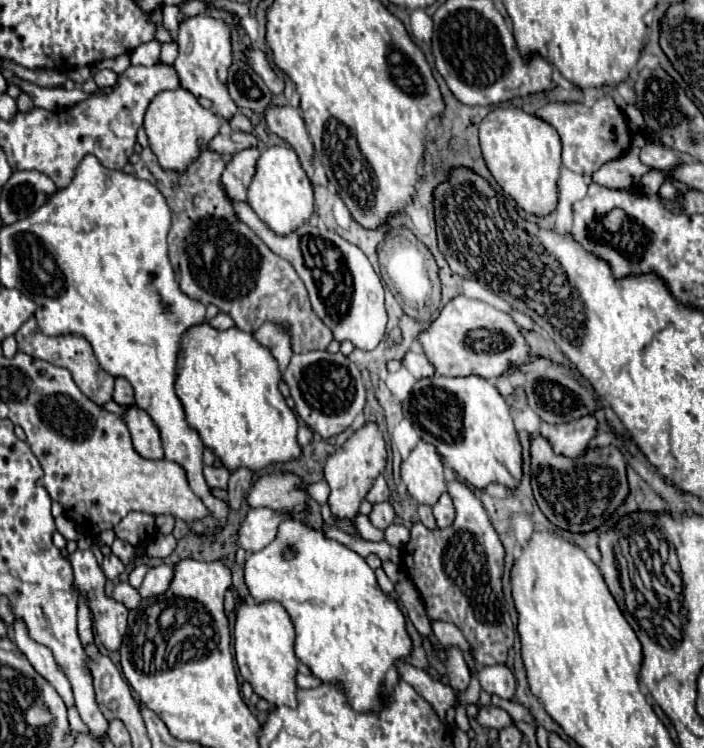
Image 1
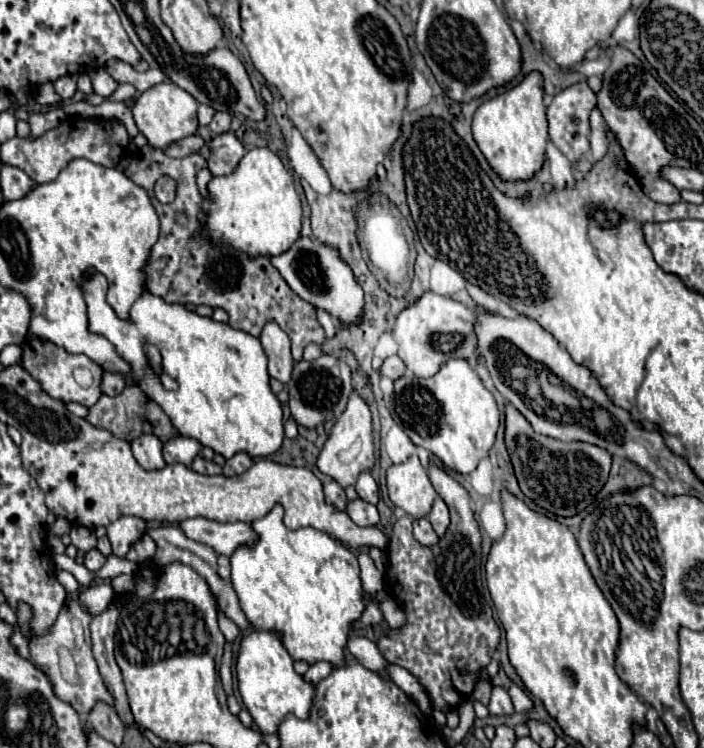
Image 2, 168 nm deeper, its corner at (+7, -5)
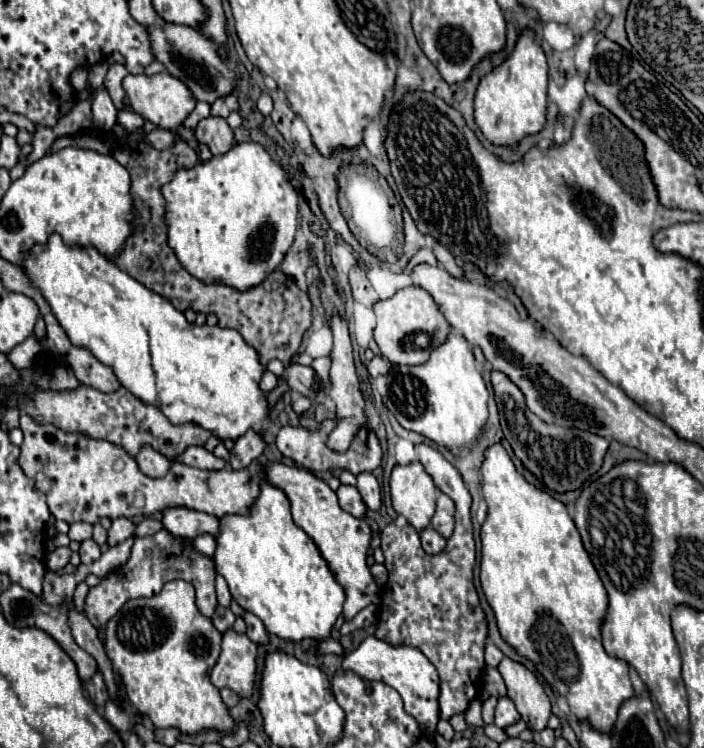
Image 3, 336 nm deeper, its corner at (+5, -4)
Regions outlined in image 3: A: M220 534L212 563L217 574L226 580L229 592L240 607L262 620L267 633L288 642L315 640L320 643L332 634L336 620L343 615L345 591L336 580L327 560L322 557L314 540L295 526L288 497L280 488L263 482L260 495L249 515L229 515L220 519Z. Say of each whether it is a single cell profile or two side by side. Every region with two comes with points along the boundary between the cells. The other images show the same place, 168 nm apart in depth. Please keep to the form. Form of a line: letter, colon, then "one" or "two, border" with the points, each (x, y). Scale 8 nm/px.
A: one

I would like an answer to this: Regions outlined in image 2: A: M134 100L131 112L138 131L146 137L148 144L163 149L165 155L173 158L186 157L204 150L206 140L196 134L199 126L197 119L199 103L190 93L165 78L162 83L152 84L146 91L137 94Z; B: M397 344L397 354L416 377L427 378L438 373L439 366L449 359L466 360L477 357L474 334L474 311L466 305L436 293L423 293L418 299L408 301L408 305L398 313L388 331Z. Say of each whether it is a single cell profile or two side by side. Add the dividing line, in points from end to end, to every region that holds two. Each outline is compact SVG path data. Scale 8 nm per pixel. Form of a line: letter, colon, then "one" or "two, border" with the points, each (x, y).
A: two, border (195, 134), (188, 134), (178, 140), (171, 141), (163, 150)
B: one

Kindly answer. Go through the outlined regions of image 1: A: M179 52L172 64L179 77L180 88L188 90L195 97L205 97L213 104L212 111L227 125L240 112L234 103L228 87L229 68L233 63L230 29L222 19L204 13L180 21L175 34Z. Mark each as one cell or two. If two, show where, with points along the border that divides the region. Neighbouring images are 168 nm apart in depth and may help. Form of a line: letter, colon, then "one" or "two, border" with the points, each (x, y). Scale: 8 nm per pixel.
A: one

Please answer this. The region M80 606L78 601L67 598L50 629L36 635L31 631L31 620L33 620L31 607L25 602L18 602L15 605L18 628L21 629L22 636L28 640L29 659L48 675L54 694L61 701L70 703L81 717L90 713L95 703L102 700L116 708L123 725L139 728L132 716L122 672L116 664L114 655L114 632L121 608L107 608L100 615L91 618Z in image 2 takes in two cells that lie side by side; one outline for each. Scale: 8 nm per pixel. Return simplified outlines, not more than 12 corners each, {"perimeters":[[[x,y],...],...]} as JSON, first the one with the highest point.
{"perimeters":[[[67,598],[55,623],[31,631],[33,610],[15,605],[29,659],[54,694],[85,717],[113,705],[94,660],[91,616]],[[121,608],[91,618],[91,644],[113,706],[123,725],[132,716],[122,672],[114,655]]]}

